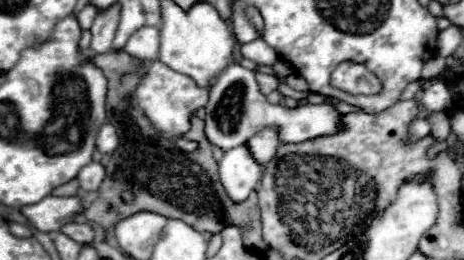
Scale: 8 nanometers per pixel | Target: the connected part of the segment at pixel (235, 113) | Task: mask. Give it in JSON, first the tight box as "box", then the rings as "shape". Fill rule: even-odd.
{"box":[205,63,341,151],"shape":[[[239,63],[229,65],[209,89],[209,103],[205,105],[205,137],[213,147],[229,151],[243,145],[257,131],[275,127],[283,143],[301,143],[319,135],[331,135],[339,129],[341,113],[331,105],[299,105],[295,109],[283,105],[271,105],[259,91],[255,73],[241,67]]]}

